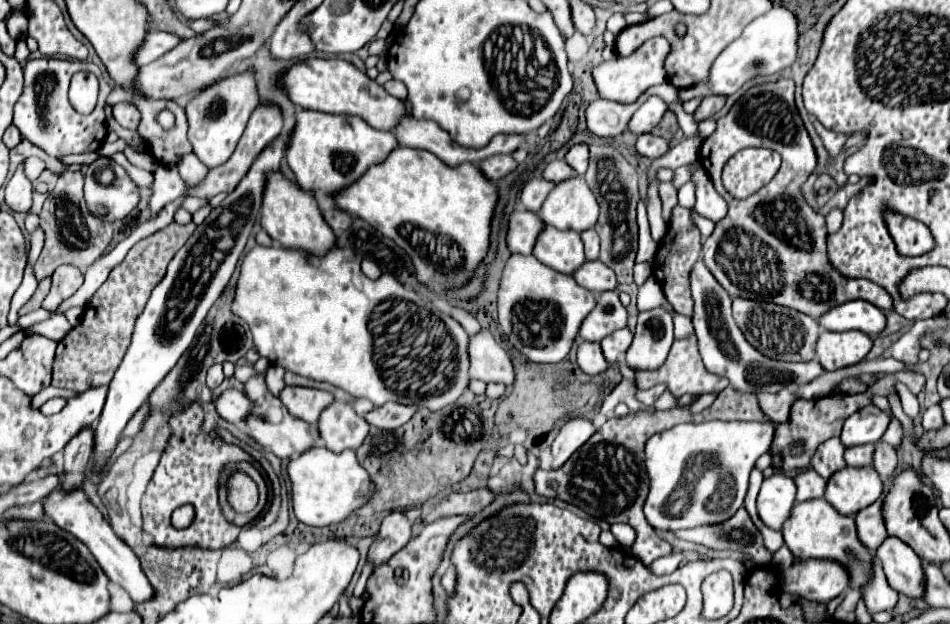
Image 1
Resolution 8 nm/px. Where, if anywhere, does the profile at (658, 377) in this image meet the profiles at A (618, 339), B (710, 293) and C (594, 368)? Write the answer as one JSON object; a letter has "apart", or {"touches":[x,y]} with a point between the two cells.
{"A":"apart","B":{"touches":[705,364]},"C":"apart"}

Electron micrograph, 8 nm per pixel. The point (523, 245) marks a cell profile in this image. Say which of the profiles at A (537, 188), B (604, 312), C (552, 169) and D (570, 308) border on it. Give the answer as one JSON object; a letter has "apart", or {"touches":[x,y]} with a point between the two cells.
{"A":{"touches":[529,210]},"B":"apart","C":"apart","D":{"touches":[522,254]}}

